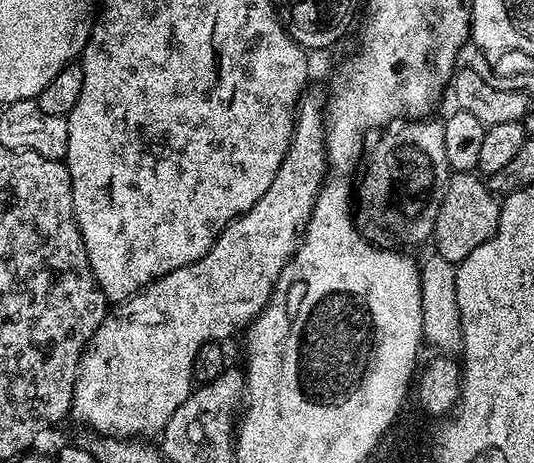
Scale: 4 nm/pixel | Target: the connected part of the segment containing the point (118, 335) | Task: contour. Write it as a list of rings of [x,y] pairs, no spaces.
[[[307,93],[297,108],[291,148],[281,161],[281,169],[277,169],[277,177],[273,177],[273,185],[265,189],[265,197],[261,197],[253,209],[237,216],[215,238],[205,257],[162,275],[133,297],[108,310],[79,361],[70,418],[84,423],[88,432],[107,435],[110,439],[158,436],[169,417],[173,417],[173,413],[177,413],[180,405],[193,393],[191,370],[197,349],[206,343],[227,341],[230,335],[238,336],[265,309],[277,285],[277,277],[281,277],[281,269],[285,269],[299,247],[299,240],[313,213],[315,198],[328,171],[321,99]]]

